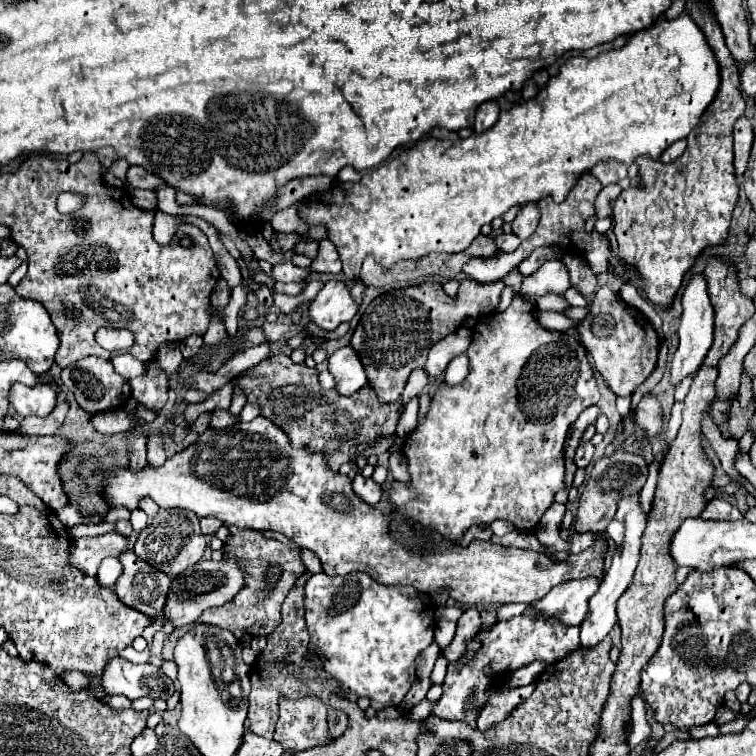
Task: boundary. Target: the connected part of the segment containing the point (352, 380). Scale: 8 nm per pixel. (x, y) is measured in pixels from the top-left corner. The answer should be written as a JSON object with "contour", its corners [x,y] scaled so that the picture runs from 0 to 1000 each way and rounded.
{"contour":[[[463,458],[444,463],[434,474],[434,489],[444,503],[444,519],[452,524],[468,521],[487,505],[479,479],[476,479],[474,468],[468,466],[468,460],[463,460]]]}

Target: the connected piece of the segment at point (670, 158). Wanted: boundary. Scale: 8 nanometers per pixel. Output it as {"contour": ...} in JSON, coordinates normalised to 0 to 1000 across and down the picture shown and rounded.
{"contour":[[[897,185],[897,188],[886,190],[886,196],[881,196],[881,201],[876,201],[873,212],[876,214],[892,214],[905,201],[905,196],[907,196],[907,185]]]}

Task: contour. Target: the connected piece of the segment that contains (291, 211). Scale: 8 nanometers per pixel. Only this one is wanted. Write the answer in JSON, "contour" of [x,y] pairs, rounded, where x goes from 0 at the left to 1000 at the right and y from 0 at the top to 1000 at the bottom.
{"contour":[[[384,272],[384,275],[373,278],[370,283],[365,283],[357,291],[357,299],[365,307],[394,307],[394,310],[407,307],[407,299],[399,296],[399,291],[394,288],[394,272]]]}

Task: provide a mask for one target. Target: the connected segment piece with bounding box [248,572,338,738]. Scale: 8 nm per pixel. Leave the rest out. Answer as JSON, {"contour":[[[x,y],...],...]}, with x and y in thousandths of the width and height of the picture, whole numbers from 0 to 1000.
{"contour":[[[402,757],[384,786],[378,788],[373,799],[373,823],[368,831],[352,844],[352,857],[349,862],[339,870],[331,886],[331,921],[328,921],[328,937],[336,937],[328,950],[328,963],[349,976],[362,974],[362,960],[368,952],[368,926],[373,921],[384,926],[394,926],[397,921],[423,921],[429,931],[434,931],[437,915],[447,915],[447,905],[426,886],[421,886],[418,876],[413,870],[405,873],[405,860],[407,860],[407,836],[405,836],[405,823],[402,823],[402,772],[410,765],[410,757]]]}

